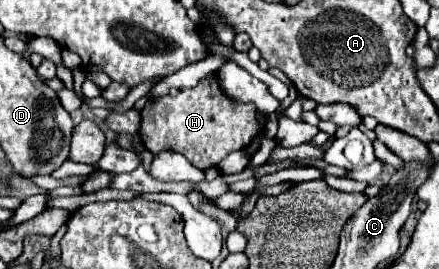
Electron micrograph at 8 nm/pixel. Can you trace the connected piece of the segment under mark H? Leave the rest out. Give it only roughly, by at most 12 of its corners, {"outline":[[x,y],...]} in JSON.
{"outline":[[215,73],[141,109],[153,155],[199,169],[245,149],[267,115],[227,97]]}

